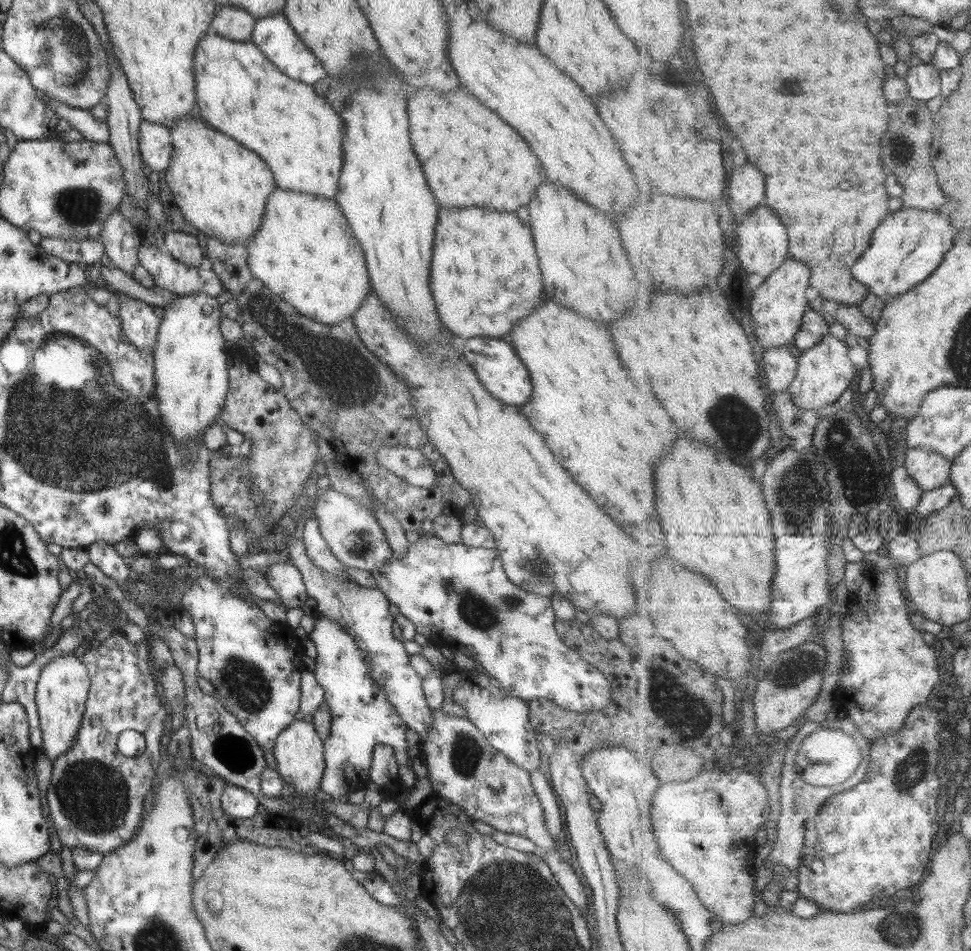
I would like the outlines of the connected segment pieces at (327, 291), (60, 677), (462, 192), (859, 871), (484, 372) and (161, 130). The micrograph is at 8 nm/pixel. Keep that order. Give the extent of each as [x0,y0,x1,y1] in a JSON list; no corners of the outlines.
[[246,187,370,324],[35,653,90,761],[407,88,545,212],[797,704,947,913],[462,338,531,408],[138,121,171,176]]

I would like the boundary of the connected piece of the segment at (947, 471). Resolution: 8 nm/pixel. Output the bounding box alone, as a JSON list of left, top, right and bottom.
[903,448,953,491]

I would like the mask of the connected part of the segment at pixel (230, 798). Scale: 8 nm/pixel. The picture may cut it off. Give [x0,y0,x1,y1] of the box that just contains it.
[218,784,260,818]

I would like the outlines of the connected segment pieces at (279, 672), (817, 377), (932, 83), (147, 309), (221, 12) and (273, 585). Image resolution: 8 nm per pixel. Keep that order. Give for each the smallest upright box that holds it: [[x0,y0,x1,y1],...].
[[181,574,305,752],[788,333,857,410],[905,63,942,101],[118,295,158,351],[207,5,255,42],[266,562,307,609]]

